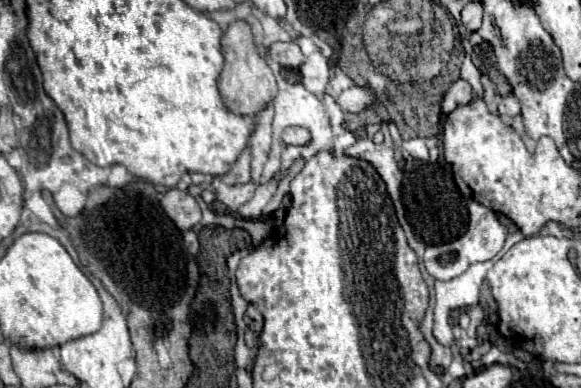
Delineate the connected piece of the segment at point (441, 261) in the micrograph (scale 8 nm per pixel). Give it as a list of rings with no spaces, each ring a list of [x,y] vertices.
[[[470,200],[468,202],[468,210],[470,210],[470,224],[468,224],[468,230],[462,238],[450,242],[450,244],[440,244],[440,246],[432,246],[432,248],[426,248],[426,254],[424,254],[424,266],[428,270],[430,276],[434,276],[436,280],[450,280],[450,278],[456,278],[460,276],[470,264],[474,262],[484,262],[484,260],[490,260],[494,258],[502,246],[504,246],[504,240],[506,240],[506,228],[498,222],[494,210]]]

